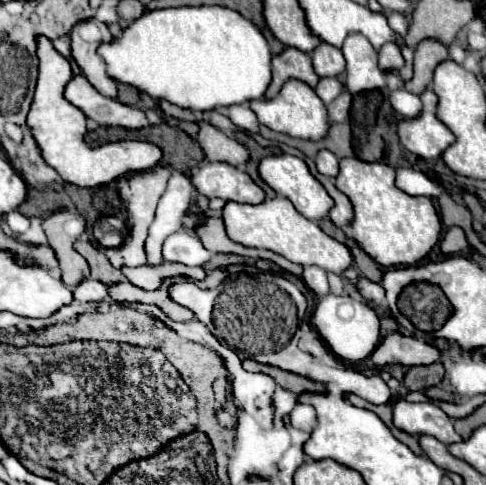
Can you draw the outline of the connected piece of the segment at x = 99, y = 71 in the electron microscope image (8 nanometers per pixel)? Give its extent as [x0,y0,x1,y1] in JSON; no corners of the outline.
[71,27,117,97]

